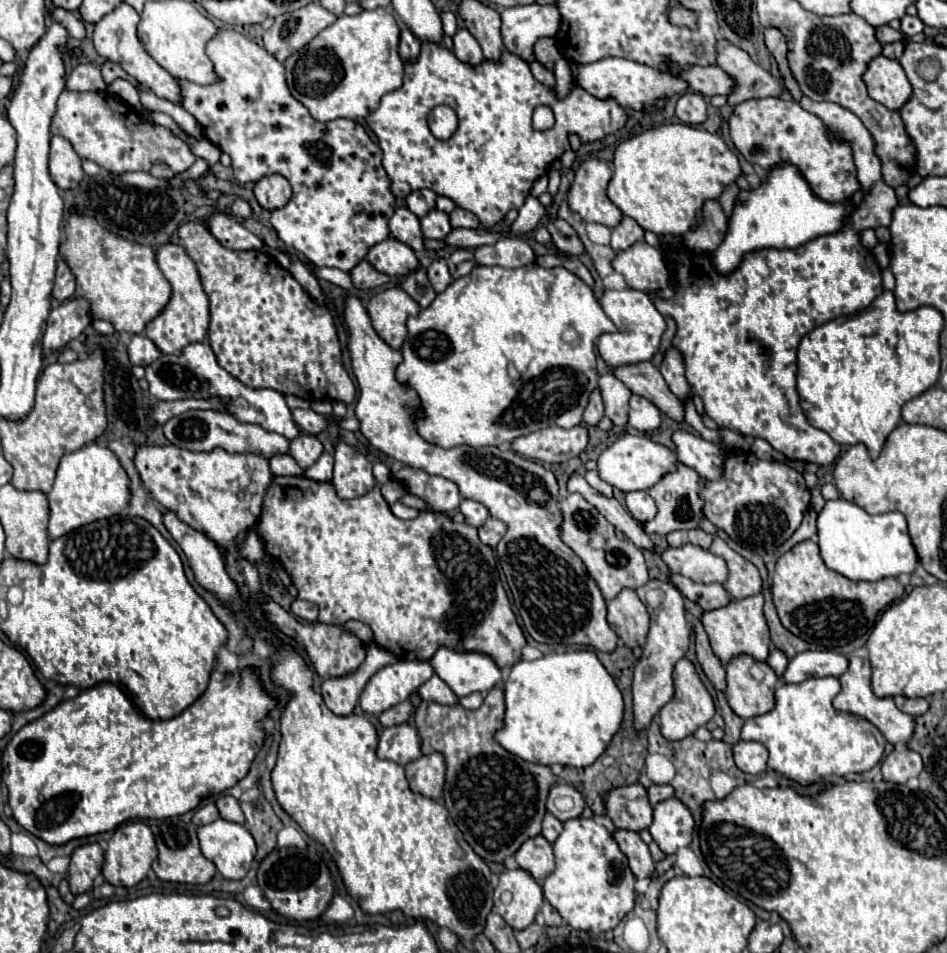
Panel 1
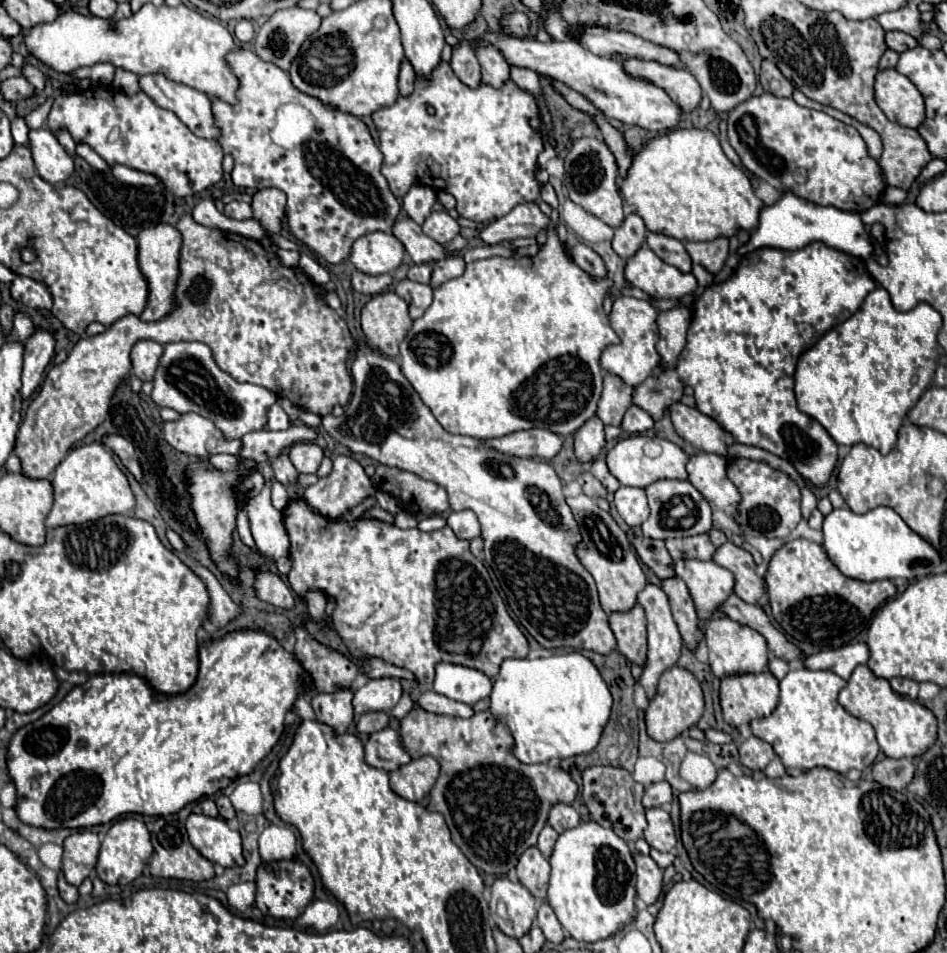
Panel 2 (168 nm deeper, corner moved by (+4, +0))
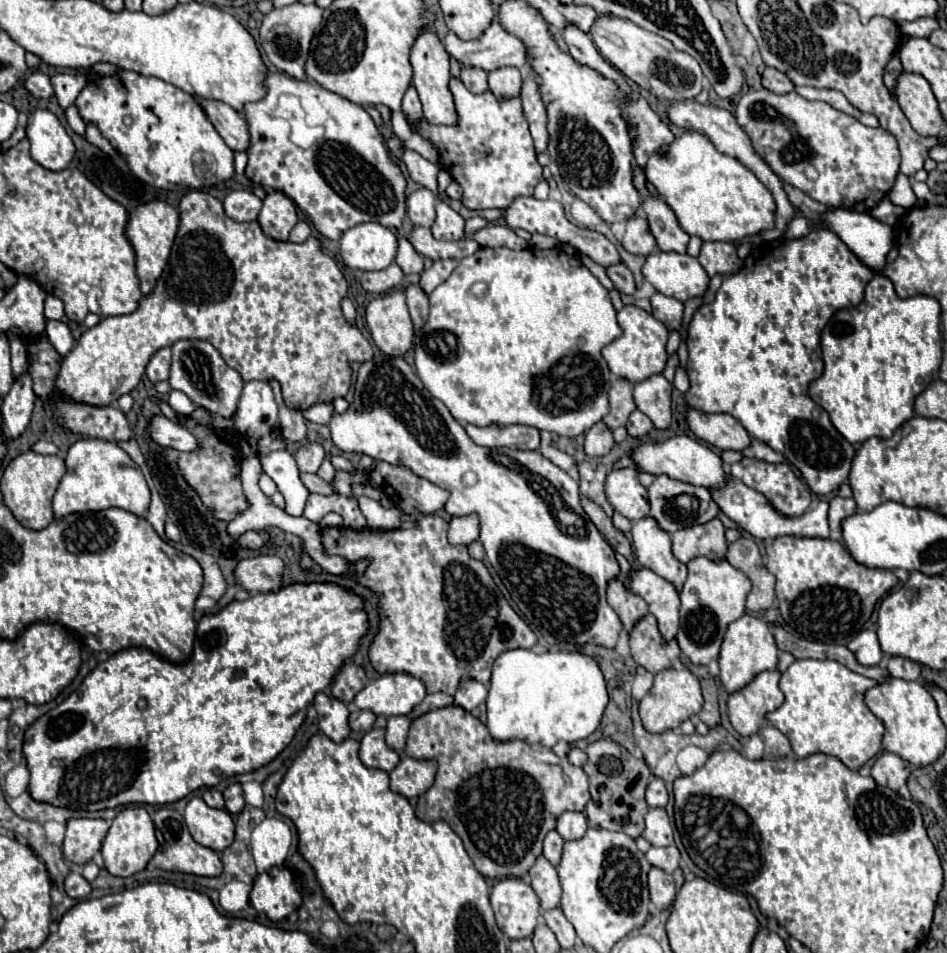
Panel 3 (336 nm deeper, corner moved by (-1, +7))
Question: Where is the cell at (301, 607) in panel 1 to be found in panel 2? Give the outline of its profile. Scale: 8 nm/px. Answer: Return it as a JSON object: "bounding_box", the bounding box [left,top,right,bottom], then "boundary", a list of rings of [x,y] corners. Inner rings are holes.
{"bounding_box":[254,571,294,609],"boundary":[[[258,571],[254,579],[254,591],[256,597],[280,607],[280,609],[292,609],[294,607],[294,595],[290,585],[284,581],[284,577],[272,573],[272,571]]]}

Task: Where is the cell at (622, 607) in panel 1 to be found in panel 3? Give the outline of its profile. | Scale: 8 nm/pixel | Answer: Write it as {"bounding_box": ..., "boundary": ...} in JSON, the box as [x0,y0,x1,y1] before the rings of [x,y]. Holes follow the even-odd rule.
{"bounding_box":[629,614,681,674],"boundary":[[[647,614],[635,622],[629,632],[629,648],[633,660],[653,674],[669,668],[669,662],[681,654],[675,640],[671,644],[661,644],[657,620],[653,614]]]}

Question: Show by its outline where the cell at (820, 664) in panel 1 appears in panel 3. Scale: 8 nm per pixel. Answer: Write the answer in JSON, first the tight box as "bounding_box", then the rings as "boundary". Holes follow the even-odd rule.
{"bounding_box":[847,630,883,666],"boundary":[[[863,630],[847,644],[847,648],[855,654],[857,662],[863,666],[877,666],[883,658],[875,630]]]}

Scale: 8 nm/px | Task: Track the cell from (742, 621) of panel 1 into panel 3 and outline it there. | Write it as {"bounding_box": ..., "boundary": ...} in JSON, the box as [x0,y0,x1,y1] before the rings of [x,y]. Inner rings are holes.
{"bounding_box":[719,614,777,692],"boundary":[[[743,614],[741,618],[733,620],[727,626],[723,636],[721,652],[719,652],[719,666],[721,666],[721,682],[727,692],[737,692],[745,684],[749,684],[759,672],[775,670],[777,668],[777,646],[769,624],[753,614]]]}

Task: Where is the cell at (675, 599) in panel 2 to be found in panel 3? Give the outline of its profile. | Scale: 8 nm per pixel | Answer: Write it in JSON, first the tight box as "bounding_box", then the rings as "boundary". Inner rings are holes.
{"bounding_box":[631,518,687,592],"boundary":[[[651,518],[637,520],[631,528],[631,534],[637,562],[663,576],[677,588],[677,592],[681,592],[687,576],[687,566],[673,556],[671,536],[667,532],[659,532],[659,526]]]}

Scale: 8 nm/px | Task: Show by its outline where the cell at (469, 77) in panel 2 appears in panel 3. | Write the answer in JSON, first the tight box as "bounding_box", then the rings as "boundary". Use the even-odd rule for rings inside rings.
{"bounding_box":[459,66,487,94],"boundary":[[[463,66],[459,78],[475,94],[481,94],[481,92],[487,90],[487,72],[483,68],[467,68],[467,66]]]}

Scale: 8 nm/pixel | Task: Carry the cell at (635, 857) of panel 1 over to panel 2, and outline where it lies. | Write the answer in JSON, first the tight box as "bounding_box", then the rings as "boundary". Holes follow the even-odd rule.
{"bounding_box":[634,851,662,905],"boundary":[[[634,851],[634,861],[636,861],[636,889],[638,897],[646,903],[652,905],[658,901],[662,893],[662,869],[654,863],[654,859],[644,857]]]}

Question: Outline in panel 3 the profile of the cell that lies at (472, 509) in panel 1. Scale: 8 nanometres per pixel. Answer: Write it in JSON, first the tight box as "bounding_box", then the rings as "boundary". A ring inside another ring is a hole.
{"bounding_box":[449,516,479,544],"boundary":[[[453,516],[449,522],[449,540],[451,544],[471,544],[479,538],[479,516]]]}

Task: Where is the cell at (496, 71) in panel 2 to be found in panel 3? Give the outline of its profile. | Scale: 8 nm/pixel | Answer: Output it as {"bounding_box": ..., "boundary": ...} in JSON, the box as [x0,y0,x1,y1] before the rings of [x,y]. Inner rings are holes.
{"bounding_box":[489,68,521,98],"boundary":[[[497,68],[489,74],[489,90],[499,98],[511,98],[521,92],[521,72],[517,68]]]}

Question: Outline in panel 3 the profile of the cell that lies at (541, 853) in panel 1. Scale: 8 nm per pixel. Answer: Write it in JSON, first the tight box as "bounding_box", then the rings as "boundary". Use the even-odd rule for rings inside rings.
{"bounding_box":[529,854,561,910],"boundary":[[[543,854],[537,856],[535,864],[531,866],[529,880],[531,880],[531,886],[533,886],[533,890],[537,892],[537,896],[541,900],[543,910],[559,906],[561,884],[559,884],[559,878],[557,878],[557,870]]]}

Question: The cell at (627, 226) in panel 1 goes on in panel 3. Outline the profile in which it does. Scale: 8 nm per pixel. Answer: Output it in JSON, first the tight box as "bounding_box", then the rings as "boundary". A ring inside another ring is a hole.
{"bounding_box":[621,216,657,256],"boundary":[[[633,216],[633,218],[627,220],[627,230],[625,230],[625,236],[623,236],[621,244],[627,252],[641,254],[641,256],[651,254],[653,248],[657,246],[653,234],[649,232],[647,220],[639,218],[639,216]]]}

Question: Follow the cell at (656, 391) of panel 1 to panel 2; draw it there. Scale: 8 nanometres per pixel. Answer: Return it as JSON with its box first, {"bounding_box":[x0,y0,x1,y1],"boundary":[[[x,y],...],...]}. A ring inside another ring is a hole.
{"bounding_box":[670,401,726,455],"boundary":[[[680,401],[670,405],[670,415],[672,423],[676,427],[676,433],[692,443],[698,451],[706,453],[716,453],[716,455],[726,455],[726,431],[708,415],[700,413],[694,407],[682,405]]]}

